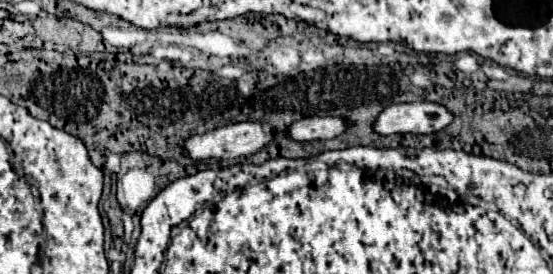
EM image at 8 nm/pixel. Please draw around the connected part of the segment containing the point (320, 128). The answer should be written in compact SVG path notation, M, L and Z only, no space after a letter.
M301 118L289 126L289 138L297 142L311 142L311 140L327 140L335 138L345 130L347 122L341 118Z

